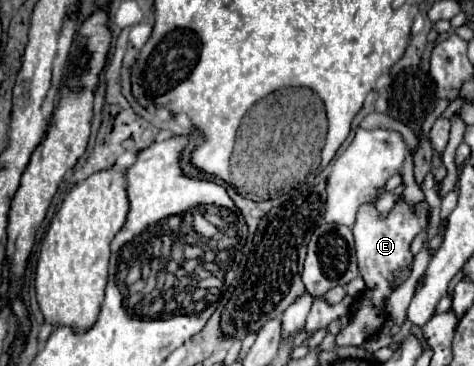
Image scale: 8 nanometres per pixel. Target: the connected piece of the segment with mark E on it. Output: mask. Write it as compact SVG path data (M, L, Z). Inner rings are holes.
M399 202L385 218L379 218L379 212L375 210L373 204L361 206L357 222L353 226L353 234L355 234L359 274L363 276L367 288L359 302L361 306L357 306L355 314L351 316L351 324L337 334L337 346L359 346L363 344L365 338L373 336L385 324L385 298L393 290L389 286L393 280L393 270L411 264L413 256L409 252L409 244L417 236L417 232L423 230L427 224L427 208L429 208L427 202L423 202L417 206L417 214L413 214L407 202Z

